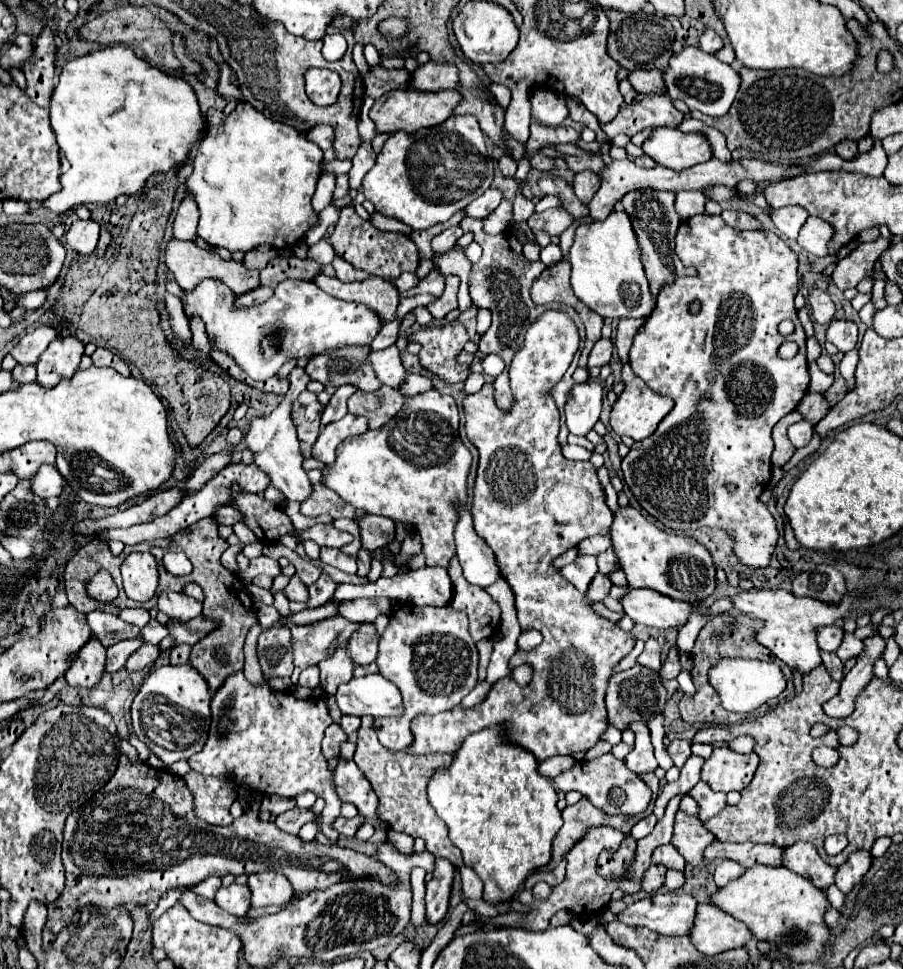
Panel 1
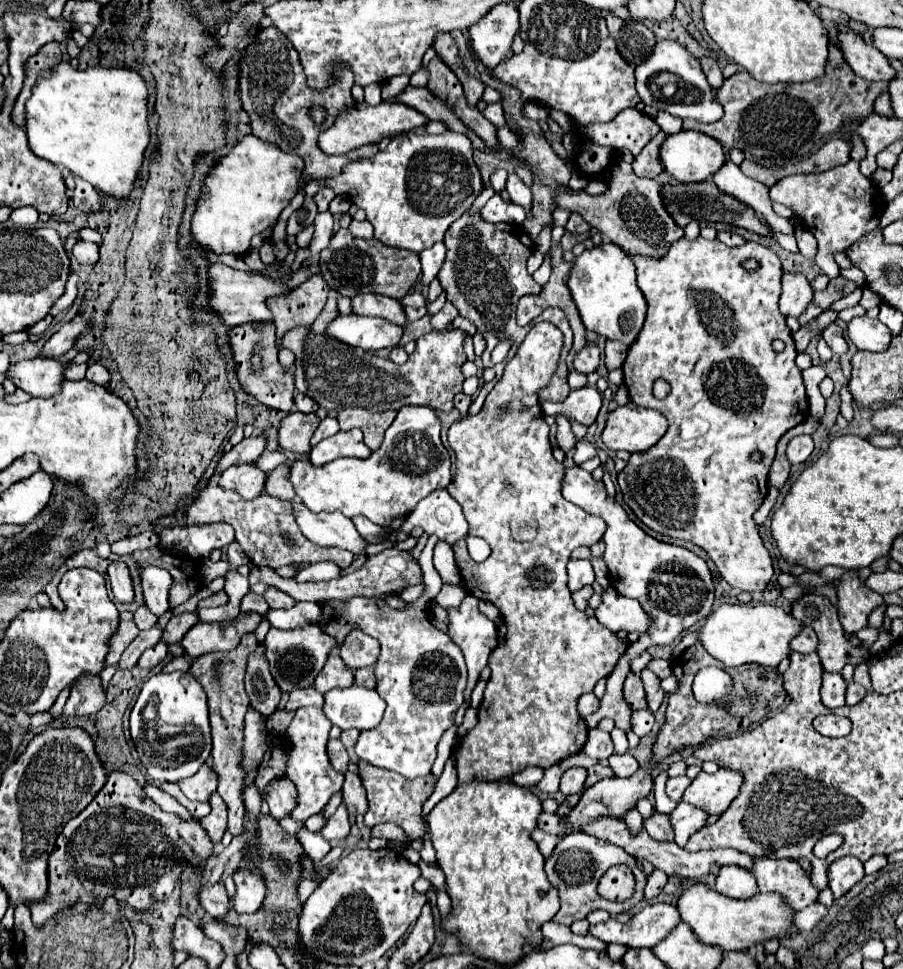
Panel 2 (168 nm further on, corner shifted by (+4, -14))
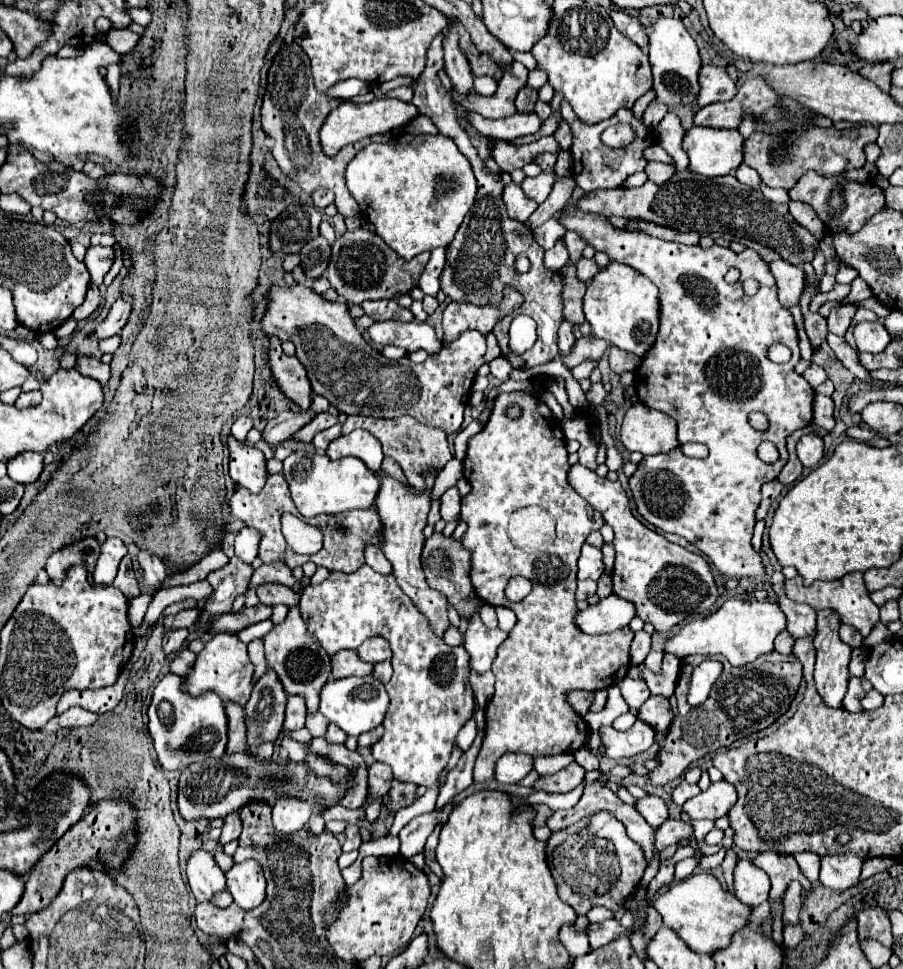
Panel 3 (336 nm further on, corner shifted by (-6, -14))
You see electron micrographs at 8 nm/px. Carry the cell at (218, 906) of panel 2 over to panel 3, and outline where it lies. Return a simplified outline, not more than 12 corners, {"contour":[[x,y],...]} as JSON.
{"contour":[[204,849],[188,857],[186,877],[196,901],[226,887],[224,871]]}

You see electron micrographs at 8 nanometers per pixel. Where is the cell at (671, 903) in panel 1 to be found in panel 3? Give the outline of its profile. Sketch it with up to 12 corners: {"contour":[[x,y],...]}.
{"contour":[[616,919],[588,923],[590,949],[626,935]]}

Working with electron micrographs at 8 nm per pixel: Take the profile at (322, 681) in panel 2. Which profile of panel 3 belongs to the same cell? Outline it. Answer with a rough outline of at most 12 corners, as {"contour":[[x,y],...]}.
{"contour":[[352,649],[332,655],[336,679],[372,673],[374,665],[362,661]]}

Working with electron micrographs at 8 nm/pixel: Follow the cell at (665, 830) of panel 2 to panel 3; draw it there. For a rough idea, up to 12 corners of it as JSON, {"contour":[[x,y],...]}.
{"contour":[[656,795],[636,799],[636,811],[660,827],[668,809]]}

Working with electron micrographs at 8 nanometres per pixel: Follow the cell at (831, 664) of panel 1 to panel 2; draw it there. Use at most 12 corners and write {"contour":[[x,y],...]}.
{"contour":[[824,673],[822,703],[844,705],[846,681],[840,673]]}

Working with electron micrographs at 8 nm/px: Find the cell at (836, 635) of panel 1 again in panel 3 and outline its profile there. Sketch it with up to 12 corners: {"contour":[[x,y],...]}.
{"contour":[[788,597],[776,603],[794,639],[816,629],[816,611]]}

